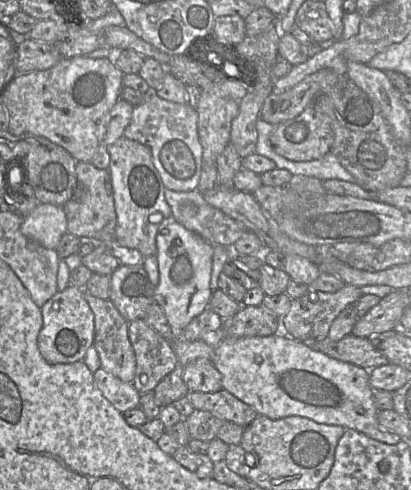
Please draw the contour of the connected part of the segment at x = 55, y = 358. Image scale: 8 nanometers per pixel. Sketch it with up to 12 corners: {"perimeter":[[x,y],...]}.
{"perimeter":[[84,289],[42,307],[38,348],[49,364],[82,361],[94,344]]}

